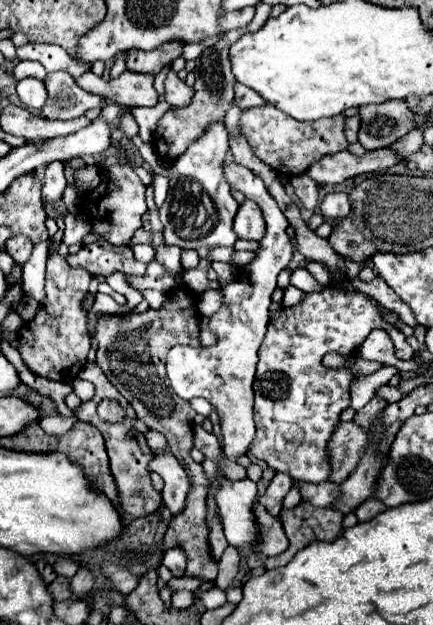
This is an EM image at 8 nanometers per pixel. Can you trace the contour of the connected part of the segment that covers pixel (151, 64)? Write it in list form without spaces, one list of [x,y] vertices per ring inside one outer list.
[[[172,41],[168,45],[158,45],[152,51],[142,51],[142,49],[132,49],[128,53],[128,69],[130,71],[140,71],[140,73],[158,73],[164,65],[174,61],[182,53],[180,41]]]

